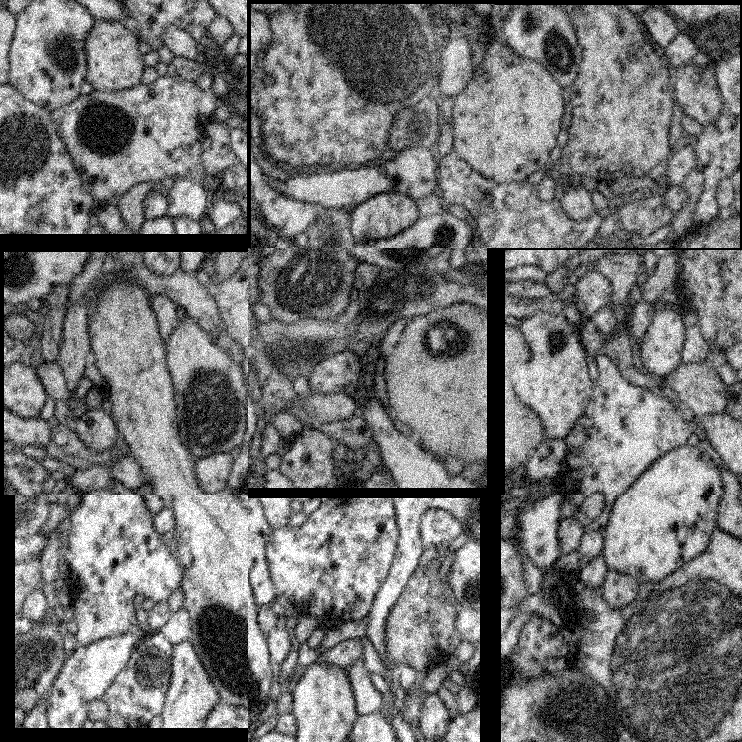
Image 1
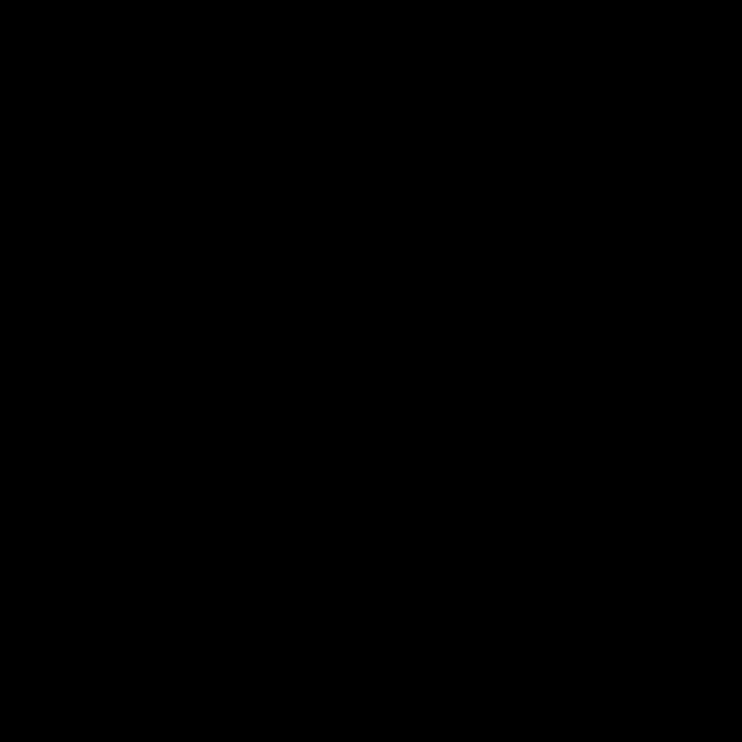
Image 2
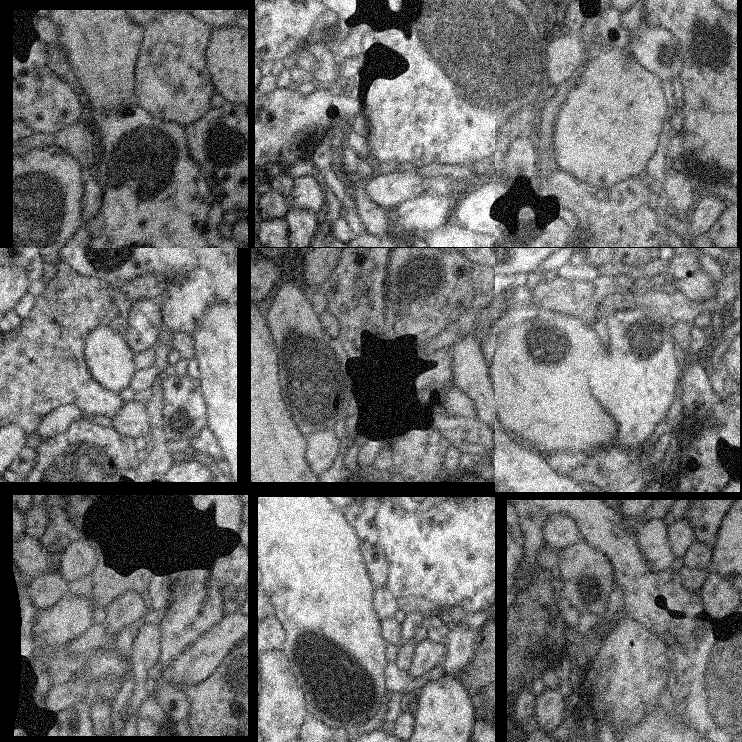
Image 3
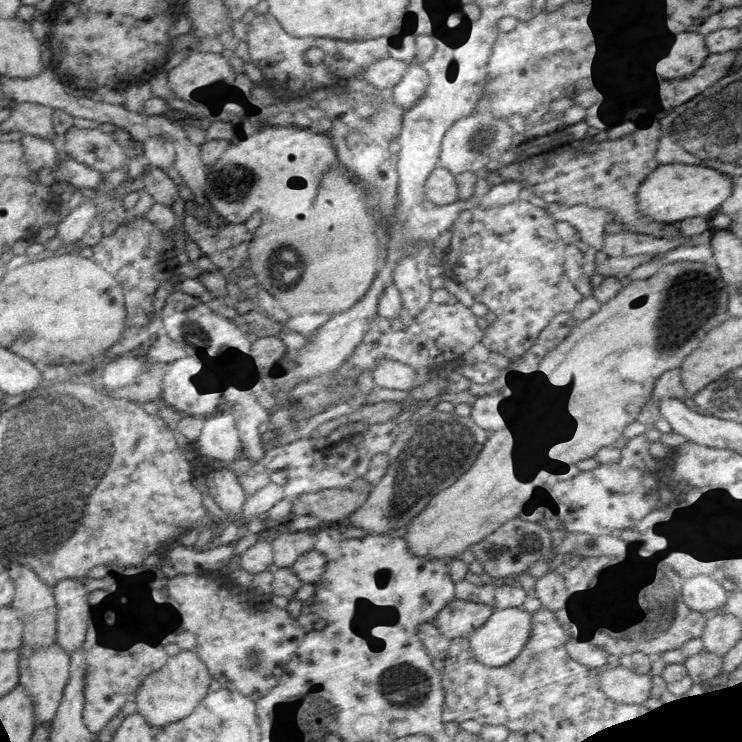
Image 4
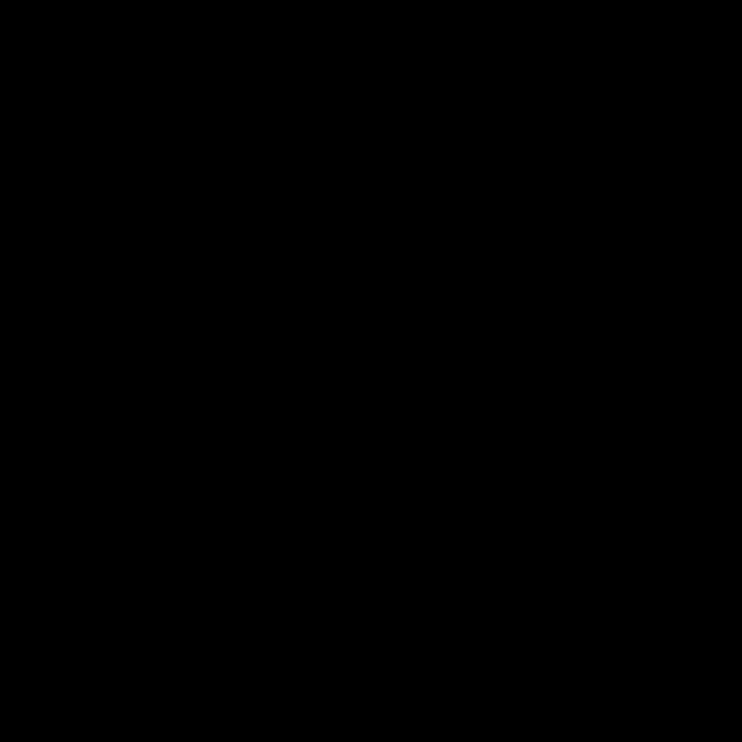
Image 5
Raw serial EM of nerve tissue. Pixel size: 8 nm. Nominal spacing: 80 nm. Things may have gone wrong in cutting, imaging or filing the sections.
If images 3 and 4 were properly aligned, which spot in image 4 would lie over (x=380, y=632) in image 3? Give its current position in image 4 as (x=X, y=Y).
(x=622, y=295)

